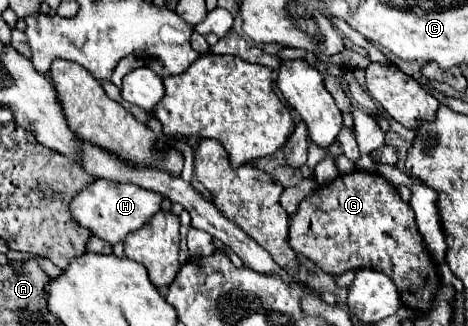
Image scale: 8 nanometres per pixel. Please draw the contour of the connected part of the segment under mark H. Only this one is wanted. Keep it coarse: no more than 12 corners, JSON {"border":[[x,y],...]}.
{"border":[[96,179],[70,203],[110,245],[160,211],[162,195]]}

